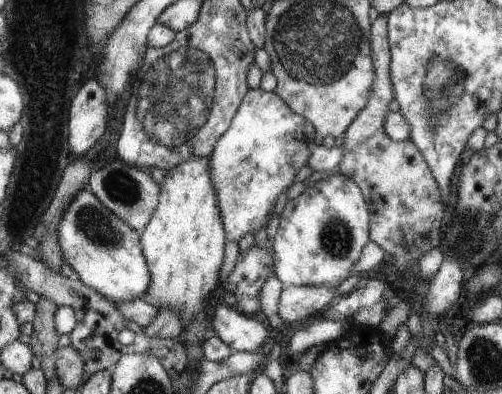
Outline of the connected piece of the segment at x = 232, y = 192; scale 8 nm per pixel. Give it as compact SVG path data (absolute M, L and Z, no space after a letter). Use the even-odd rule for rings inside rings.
M261 88L246 90L236 113L230 120L228 129L216 140L208 156L211 186L215 191L223 230L227 232L228 241L237 243L246 233L256 235L260 227L268 221L268 213L270 213L270 207L274 205L274 199L290 185L296 171L306 165L310 151L304 137L304 126L303 117L293 112L280 96L276 97L272 89L268 92Z

